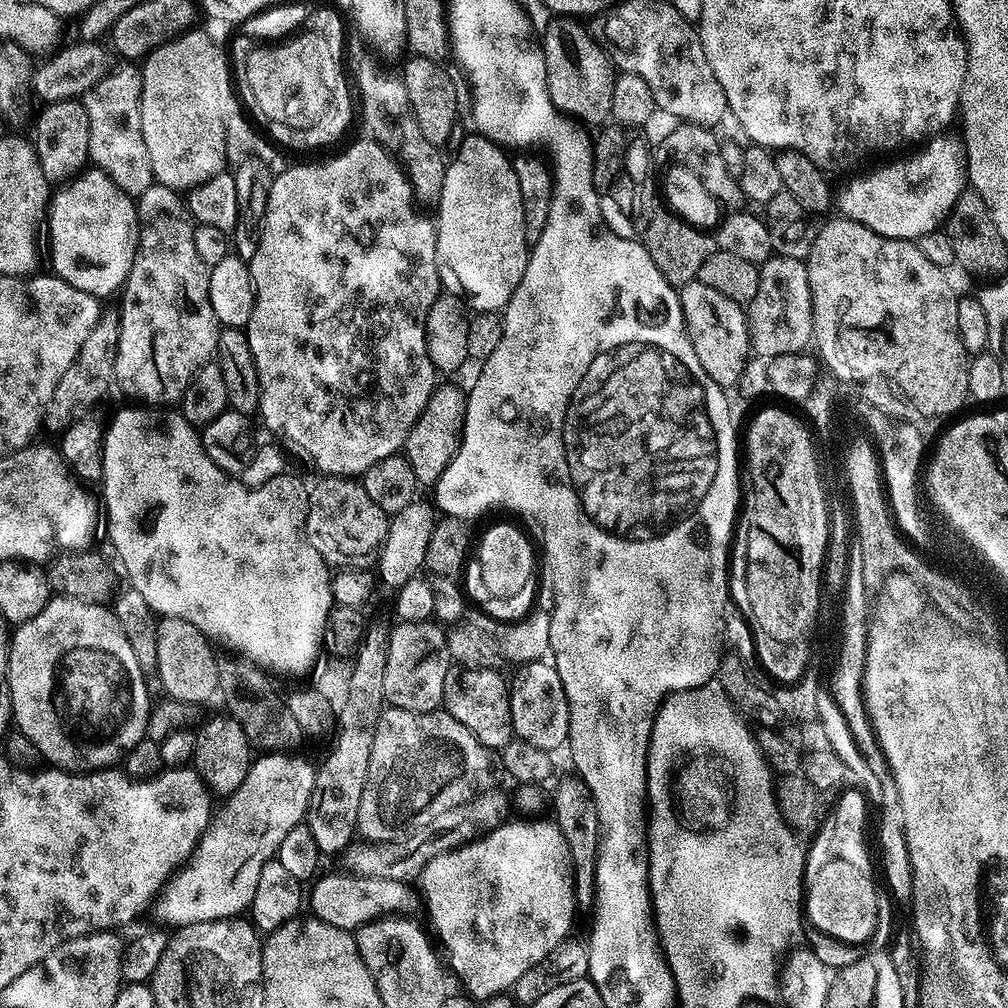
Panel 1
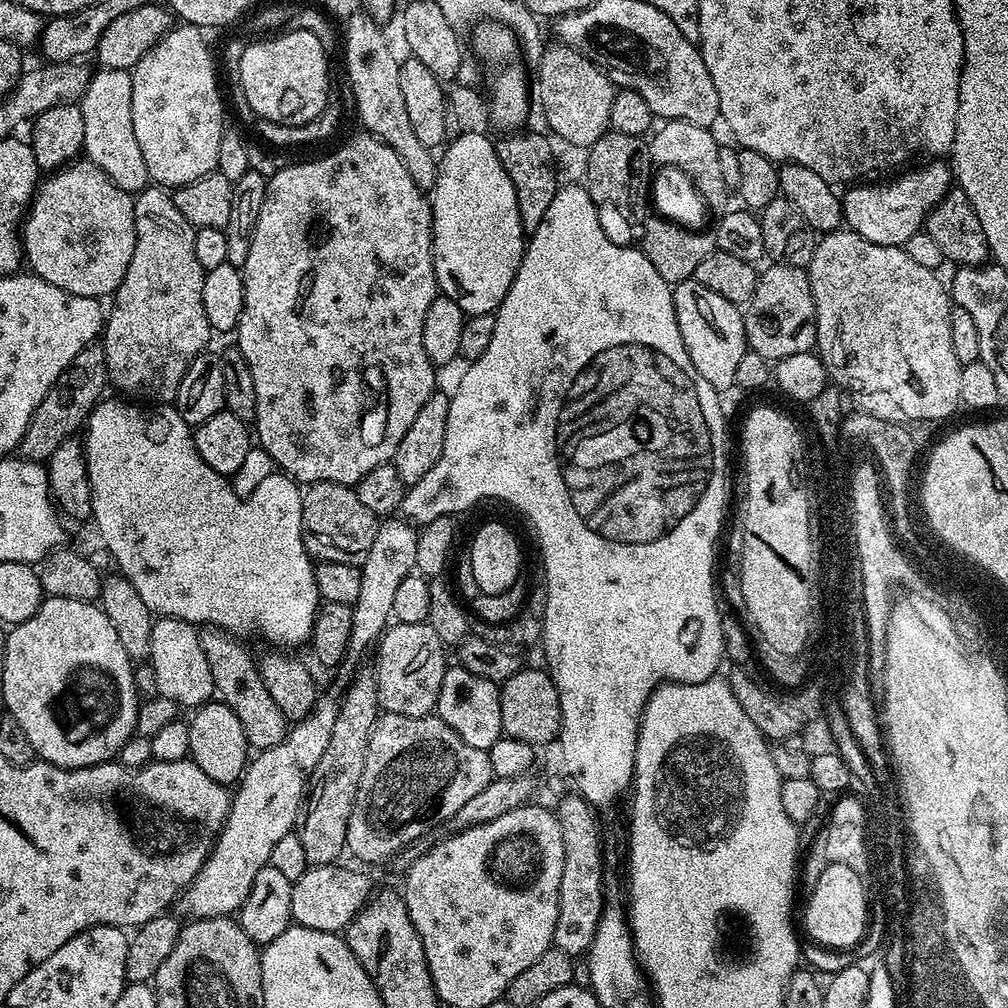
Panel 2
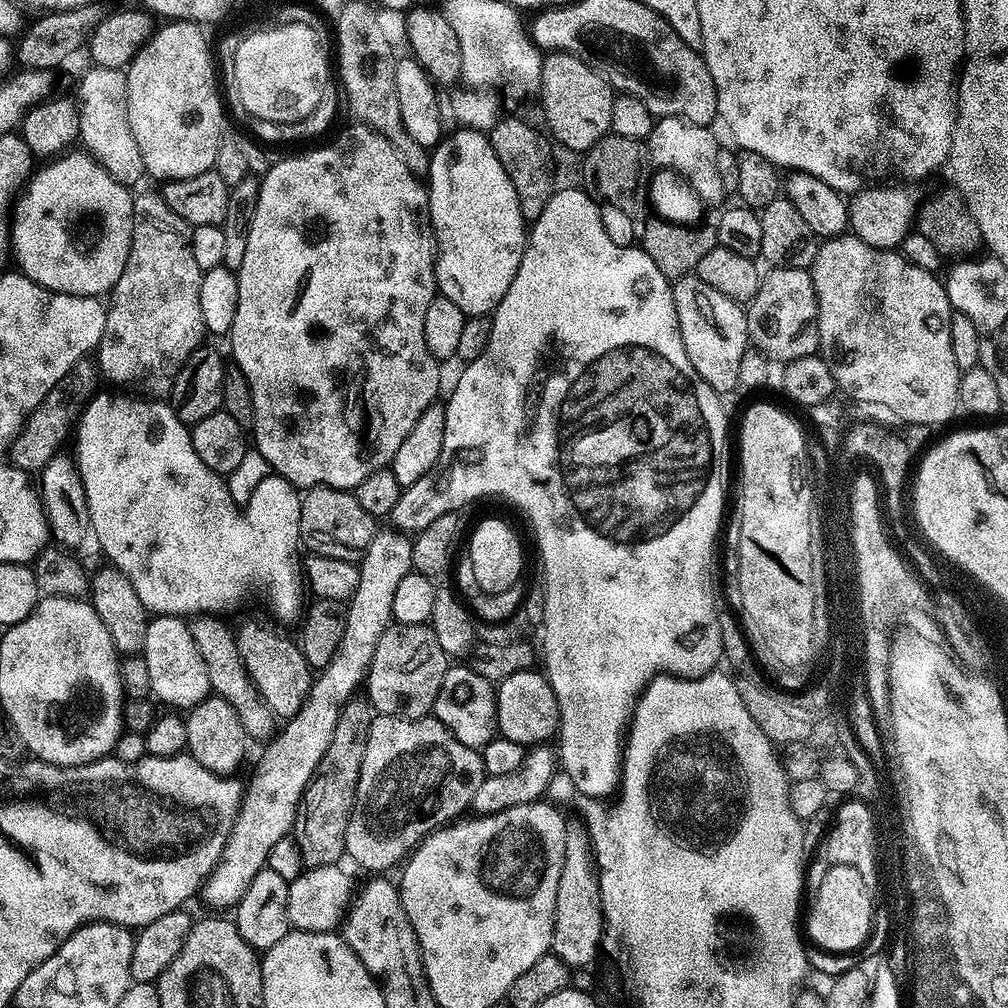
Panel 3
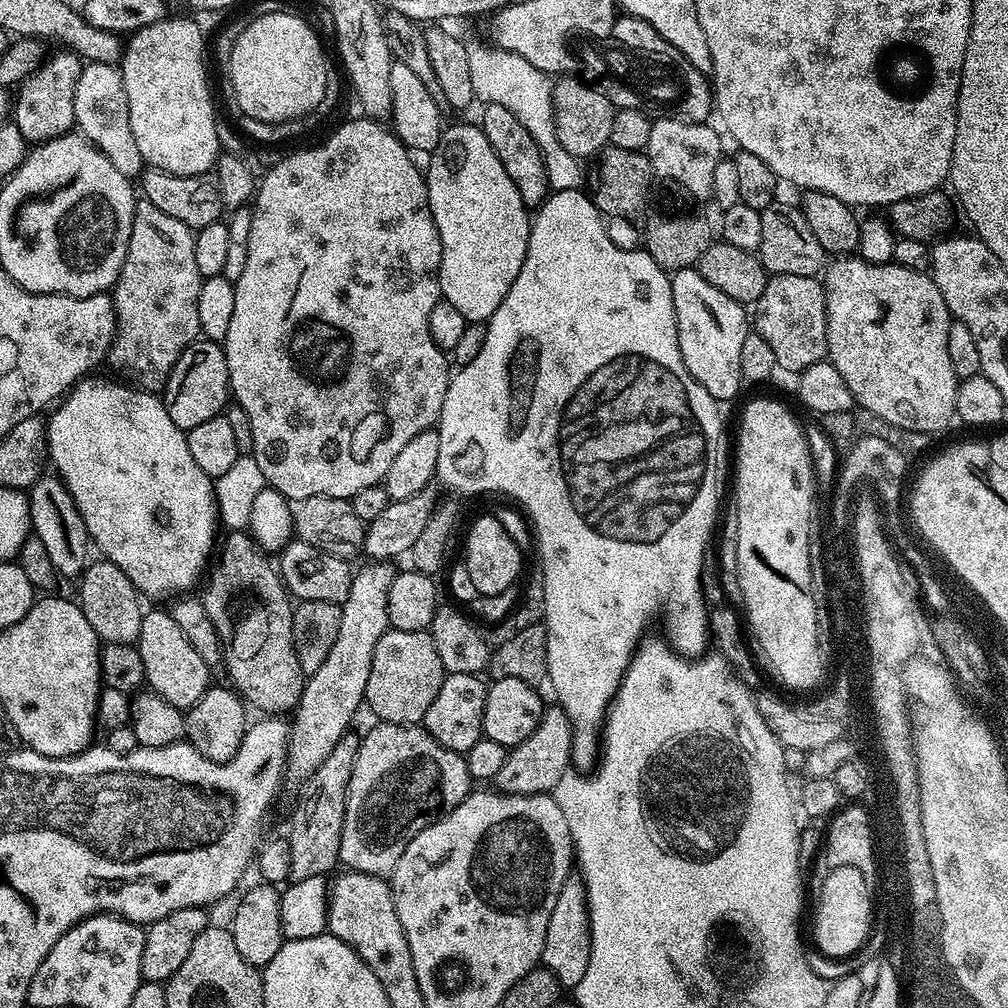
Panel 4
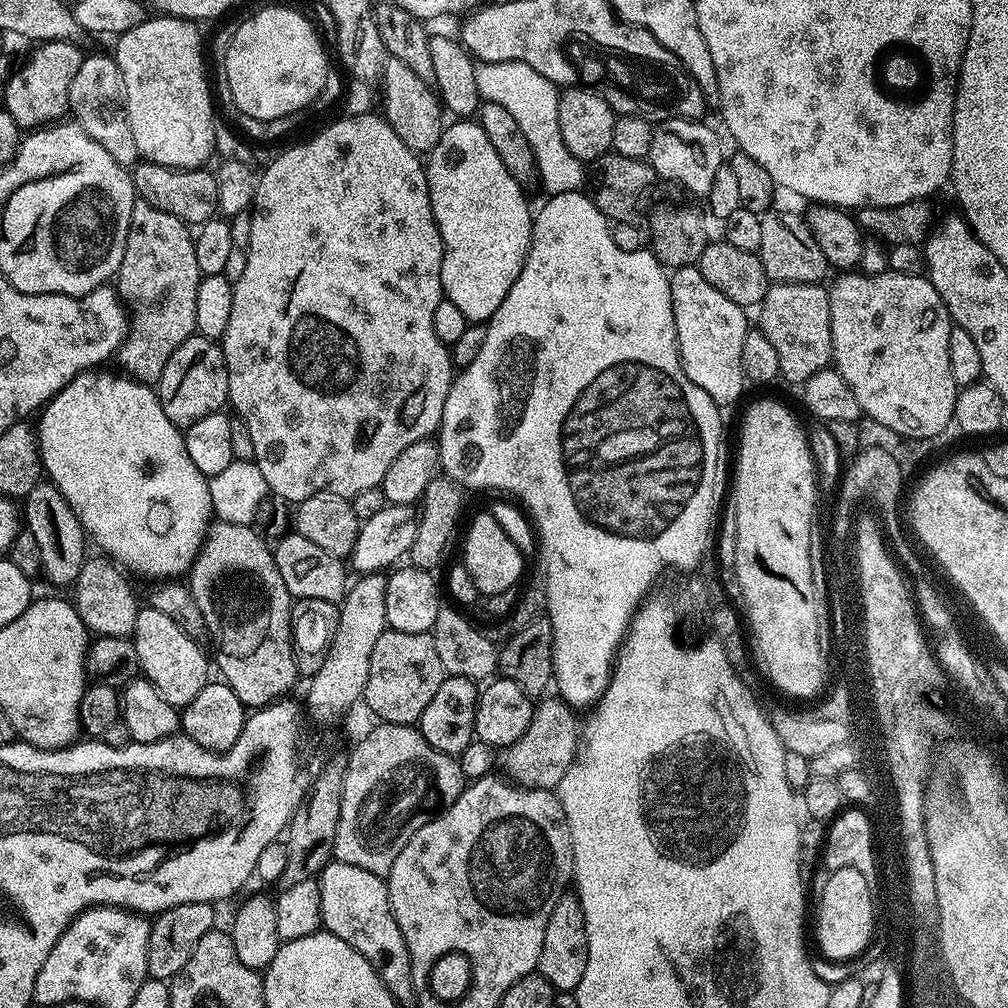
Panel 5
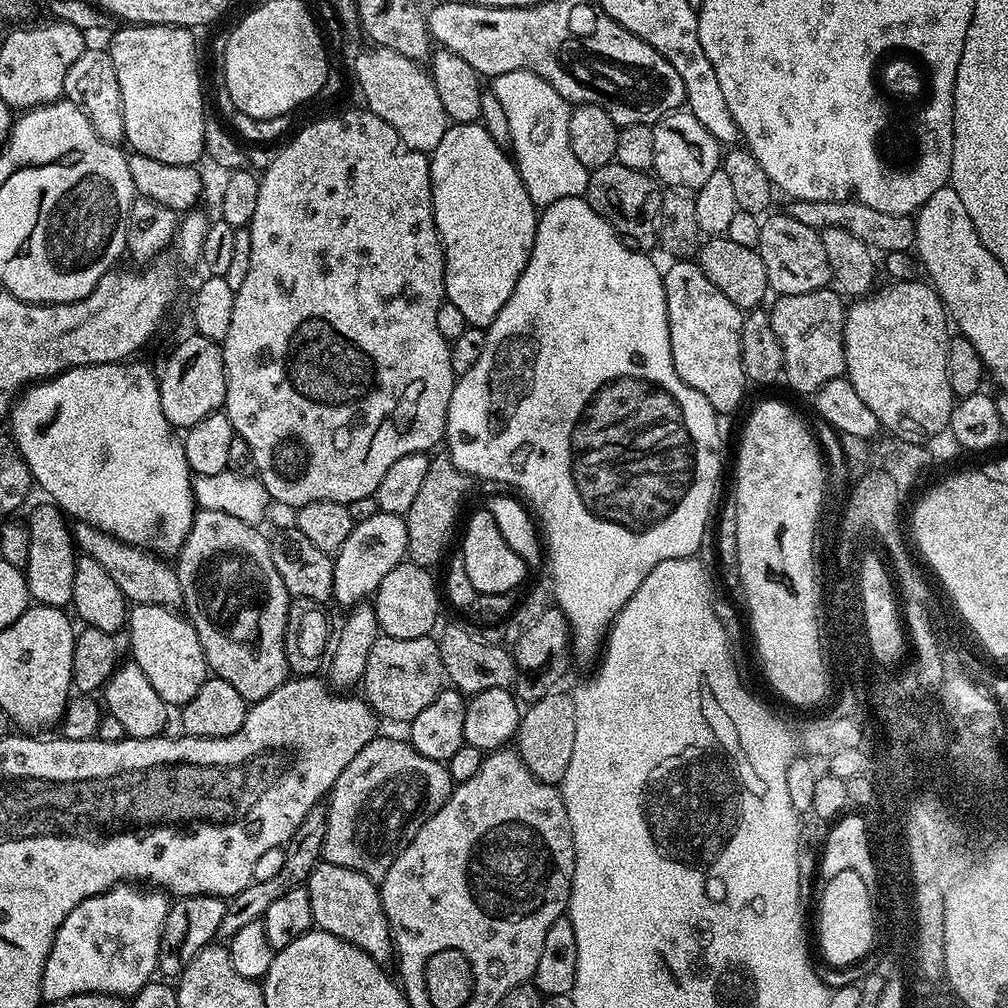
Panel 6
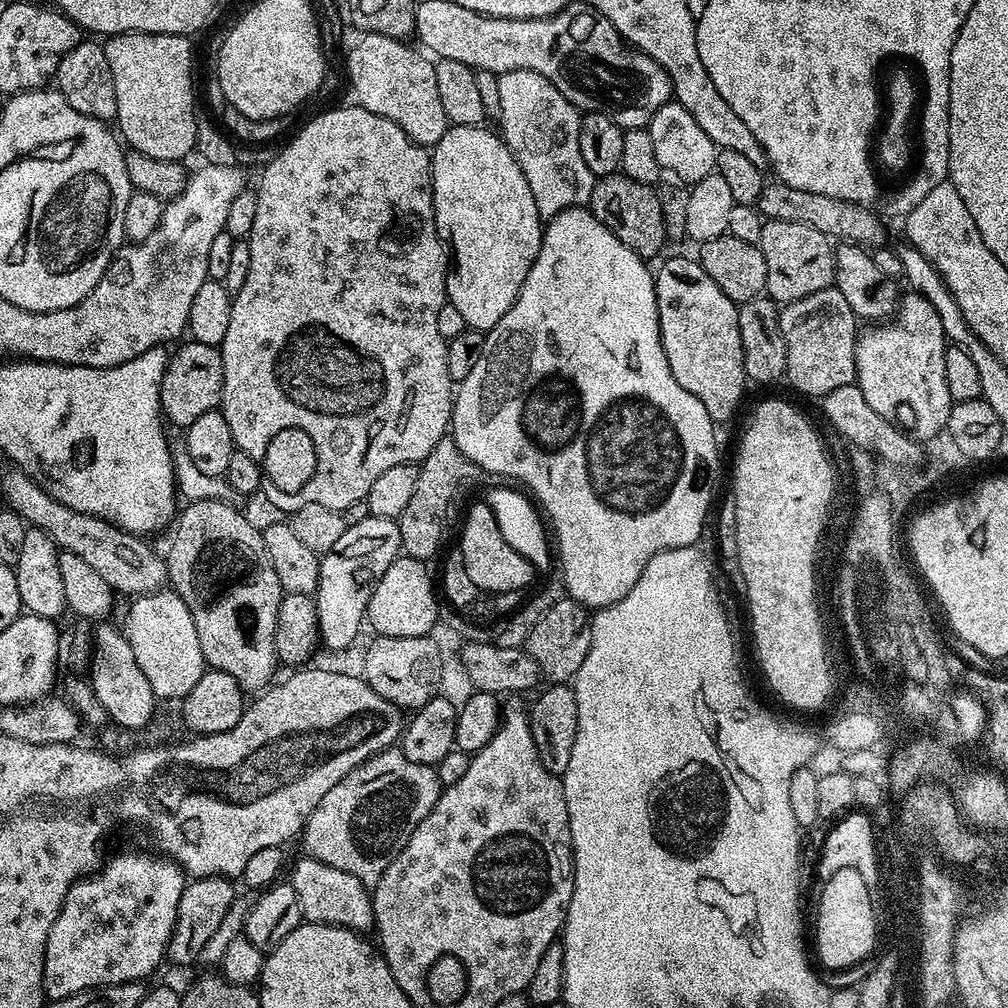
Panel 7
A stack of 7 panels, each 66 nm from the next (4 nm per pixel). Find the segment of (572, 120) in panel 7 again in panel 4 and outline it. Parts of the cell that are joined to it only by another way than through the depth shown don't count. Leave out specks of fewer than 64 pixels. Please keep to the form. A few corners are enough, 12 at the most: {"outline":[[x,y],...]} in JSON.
{"outline":[[468,44],[476,100],[526,126],[549,189],[585,183],[554,124],[549,73],[513,52]]}

